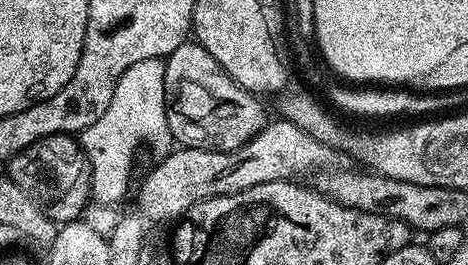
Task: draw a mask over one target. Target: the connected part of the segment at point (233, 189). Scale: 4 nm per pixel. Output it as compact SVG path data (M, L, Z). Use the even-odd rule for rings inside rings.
M282 117L276 120L276 123L268 122L248 143L232 151L206 151L200 147L183 147L175 149L179 151L172 150L164 154L160 158L164 159L148 173L139 189L138 214L147 221L175 221L186 215L187 210L202 199L232 195L253 185L278 179L291 181L296 177L303 177L299 175L310 176L315 172L344 166L345 156L342 151L318 143L313 137L309 137L309 133L297 129L297 125Z

